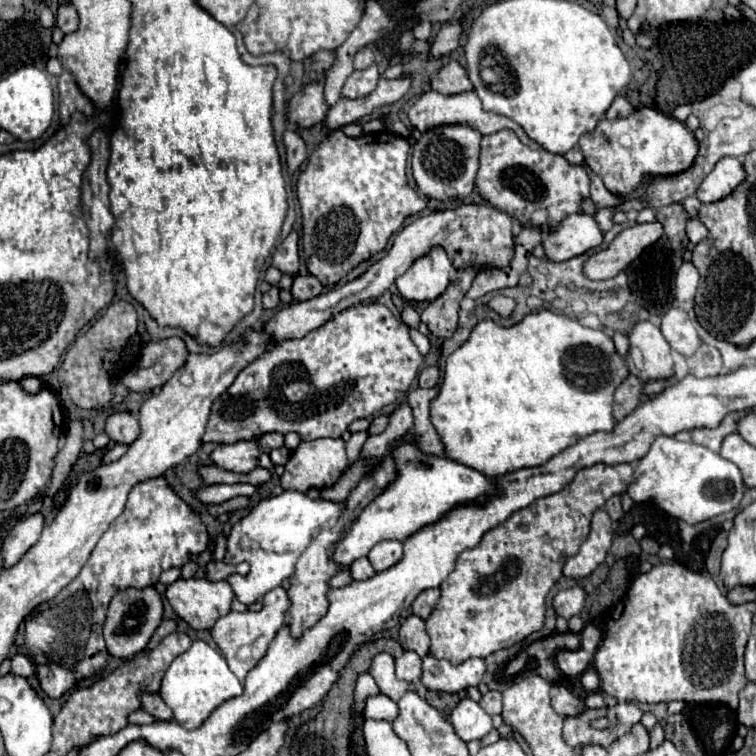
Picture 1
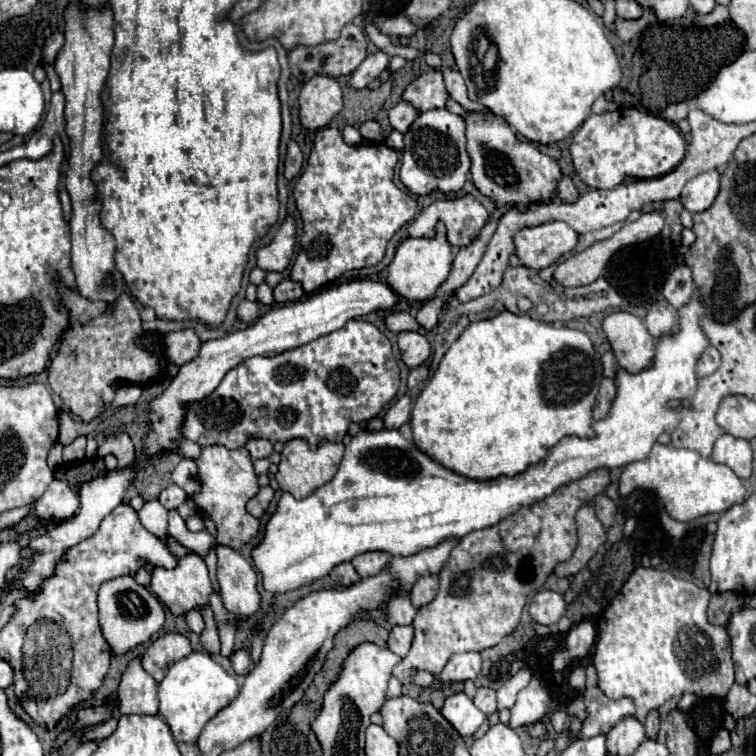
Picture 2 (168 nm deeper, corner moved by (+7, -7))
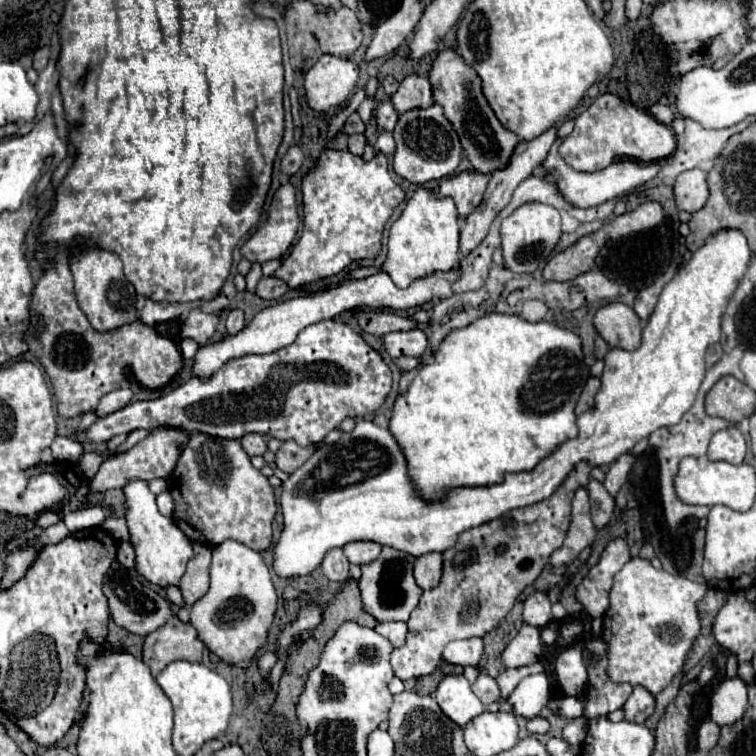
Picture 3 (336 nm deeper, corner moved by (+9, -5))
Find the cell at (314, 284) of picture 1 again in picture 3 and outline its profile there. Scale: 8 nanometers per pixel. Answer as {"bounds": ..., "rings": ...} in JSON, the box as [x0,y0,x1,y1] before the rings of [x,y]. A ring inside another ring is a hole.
{"bounds":[256,277,288,299],"rings":[[[262,277],[256,285],[256,295],[260,299],[280,299],[288,291],[288,285],[276,277]]]}

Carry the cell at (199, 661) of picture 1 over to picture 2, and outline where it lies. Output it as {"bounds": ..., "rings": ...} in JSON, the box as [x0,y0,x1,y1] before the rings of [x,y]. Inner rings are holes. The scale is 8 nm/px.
{"bounds":[158,651,238,743],"rings":[[[192,651],[188,657],[176,661],[158,685],[160,715],[170,725],[176,741],[196,743],[202,727],[238,695],[238,689],[236,677],[226,673],[206,651]]]}

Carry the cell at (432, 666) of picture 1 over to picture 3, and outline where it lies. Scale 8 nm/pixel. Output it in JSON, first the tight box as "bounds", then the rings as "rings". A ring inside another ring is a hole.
{"bounds":[444,637,484,667],"rings":[[[470,637],[470,639],[458,639],[450,641],[444,649],[444,659],[454,665],[472,665],[476,667],[484,651],[484,643],[480,637]]]}

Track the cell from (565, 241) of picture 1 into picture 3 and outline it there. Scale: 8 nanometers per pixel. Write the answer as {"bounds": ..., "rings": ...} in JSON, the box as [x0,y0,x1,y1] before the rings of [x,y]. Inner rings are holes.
{"bounds":[500,201,562,273],"rings":[[[530,201],[526,205],[520,205],[512,215],[508,215],[500,225],[502,235],[502,255],[504,255],[504,267],[514,273],[532,273],[544,263],[554,245],[558,243],[562,229],[560,229],[560,211],[552,205],[542,205],[538,201]]]}

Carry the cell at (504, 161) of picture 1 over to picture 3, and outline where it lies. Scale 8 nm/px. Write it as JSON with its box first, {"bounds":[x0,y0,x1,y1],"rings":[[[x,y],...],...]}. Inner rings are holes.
{"bounds":[430,49,518,173],"rings":[[[444,49],[436,55],[430,67],[430,85],[432,85],[434,101],[442,105],[446,119],[456,129],[464,153],[470,159],[472,167],[480,173],[492,173],[496,169],[506,167],[514,147],[518,145],[518,137],[512,131],[504,129],[502,123],[496,119],[494,111],[490,109],[482,93],[480,77],[474,73],[474,69],[470,69],[470,65],[466,65],[458,49]]]}

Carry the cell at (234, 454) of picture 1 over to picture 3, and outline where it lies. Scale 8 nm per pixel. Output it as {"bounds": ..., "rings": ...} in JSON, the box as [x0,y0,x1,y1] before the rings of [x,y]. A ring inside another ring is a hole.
{"bounds":[168,433,276,551],"rings":[[[192,433],[180,453],[172,475],[168,477],[168,491],[174,499],[172,519],[190,541],[210,547],[220,545],[226,539],[236,539],[254,551],[266,551],[272,545],[272,521],[276,517],[274,489],[268,477],[252,467],[250,457],[246,455],[238,439],[220,439],[206,437],[204,433]]]}

